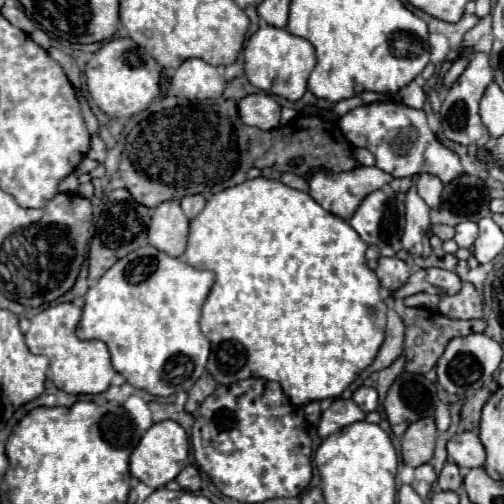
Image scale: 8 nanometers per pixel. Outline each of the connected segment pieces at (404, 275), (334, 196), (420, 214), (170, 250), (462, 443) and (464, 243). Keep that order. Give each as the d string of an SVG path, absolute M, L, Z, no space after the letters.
M381 257L375 273L379 277L381 287L387 289L387 291L401 289L407 283L409 275L411 275L407 263L401 261L401 259L397 259L397 257Z
M357 167L345 173L329 173L329 171L317 171L311 179L309 179L309 195L329 213L341 217L341 219L349 219L355 209L359 207L359 203L373 191L385 187L387 183L393 181L393 175L377 169L377 167Z
M415 187L409 189L407 193L407 225L405 233L401 237L401 245L407 253L419 255L419 257L429 257L431 255L431 245L429 245L429 207L425 201L415 193Z
M165 201L151 215L149 243L171 257L181 257L187 247L187 231L189 219L179 201Z
M475 429L457 433L447 443L447 453L449 453L449 459L455 461L461 469L481 467L485 463L485 447Z
M473 221L459 223L459 225L457 225L457 233L455 233L455 243L457 243L459 247L465 247L465 249L469 249L469 247L475 243L477 235L479 235L477 223L473 223Z

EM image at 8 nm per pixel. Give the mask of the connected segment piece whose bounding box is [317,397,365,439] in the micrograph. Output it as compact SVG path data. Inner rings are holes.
M333 399L333 403L329 405L327 411L323 411L321 415L321 423L317 427L319 437L325 439L331 433L355 423L355 421L363 421L365 413L355 405L353 399Z

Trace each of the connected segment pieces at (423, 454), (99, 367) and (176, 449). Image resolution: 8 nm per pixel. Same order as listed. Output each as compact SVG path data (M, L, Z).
M423 417L423 421L411 423L401 441L403 461L411 467L429 463L429 459L433 457L435 439L437 439L437 429L433 417Z
M59 303L43 309L31 319L31 327L25 333L25 343L31 353L39 353L49 357L49 379L57 389L65 393L103 393L115 375L111 365L109 349L103 341L81 341L75 335L75 327L81 319L81 307L75 303Z
M159 421L151 429L147 429L147 433L141 437L139 445L131 455L129 469L131 475L143 481L145 485L159 489L179 475L179 471L185 467L187 455L189 455L189 437L185 429L175 421Z

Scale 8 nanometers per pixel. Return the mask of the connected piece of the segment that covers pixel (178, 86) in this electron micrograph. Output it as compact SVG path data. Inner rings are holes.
M187 59L171 79L171 93L183 99L217 99L225 89L219 69L203 59Z

